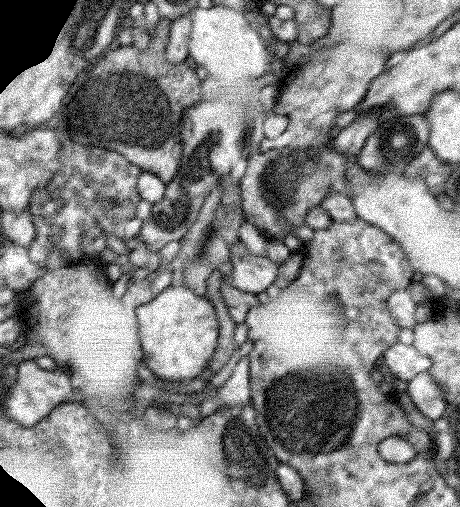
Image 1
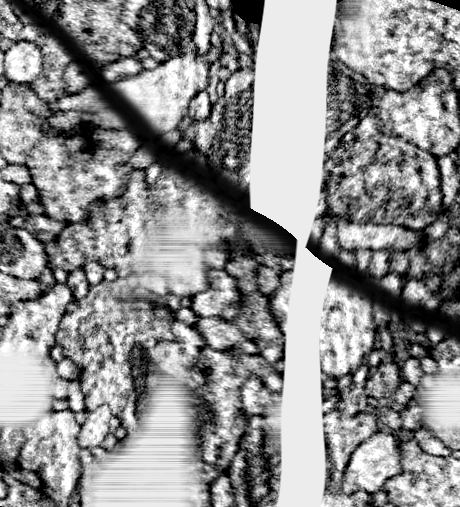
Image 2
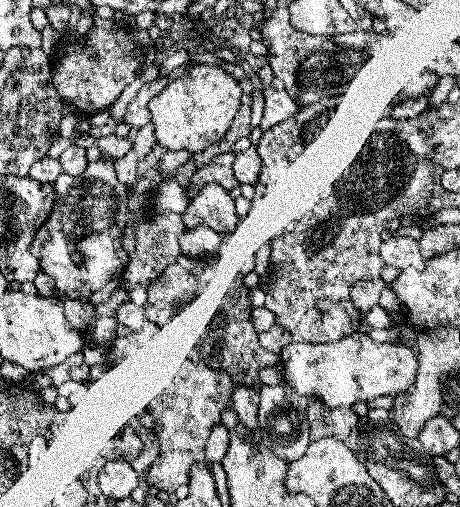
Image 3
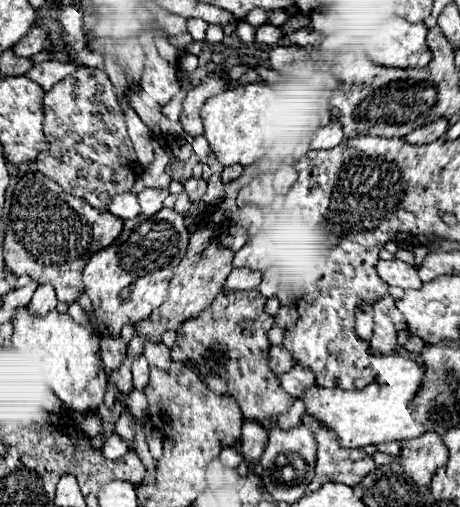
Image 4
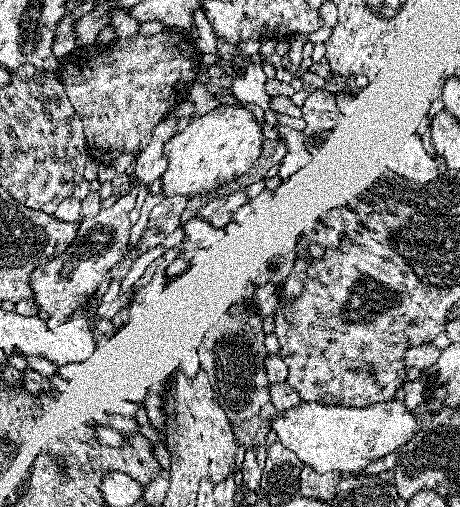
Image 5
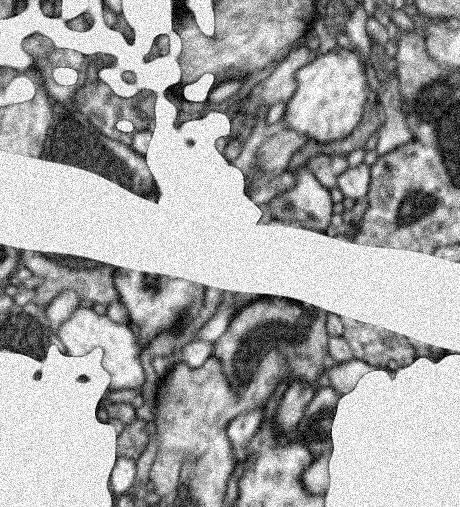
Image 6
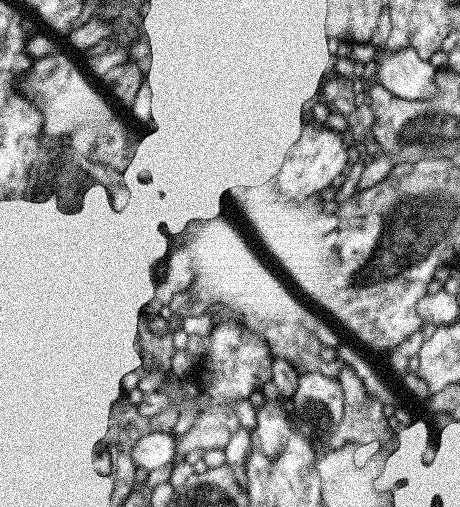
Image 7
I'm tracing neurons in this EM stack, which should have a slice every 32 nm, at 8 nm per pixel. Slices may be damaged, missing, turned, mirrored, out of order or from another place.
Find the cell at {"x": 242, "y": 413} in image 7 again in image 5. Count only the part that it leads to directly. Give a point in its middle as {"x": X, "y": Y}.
{"x": 224, "y": 493}

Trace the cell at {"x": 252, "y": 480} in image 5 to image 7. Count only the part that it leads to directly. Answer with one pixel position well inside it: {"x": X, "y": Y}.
{"x": 285, "y": 375}

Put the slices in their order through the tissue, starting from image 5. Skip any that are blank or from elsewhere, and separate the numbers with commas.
5, 6, 1, 3, 4, 2, 7

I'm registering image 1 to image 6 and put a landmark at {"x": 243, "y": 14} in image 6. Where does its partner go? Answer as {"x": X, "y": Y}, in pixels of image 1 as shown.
{"x": 60, "y": 319}

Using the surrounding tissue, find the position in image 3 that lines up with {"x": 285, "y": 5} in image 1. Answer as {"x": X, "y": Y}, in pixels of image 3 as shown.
{"x": 60, "y": 413}

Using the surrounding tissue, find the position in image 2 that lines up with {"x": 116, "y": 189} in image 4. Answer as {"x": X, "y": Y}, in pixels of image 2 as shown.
{"x": 330, "y": 192}

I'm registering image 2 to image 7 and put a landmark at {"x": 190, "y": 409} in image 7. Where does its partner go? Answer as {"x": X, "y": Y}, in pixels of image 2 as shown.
{"x": 45, "y": 115}

